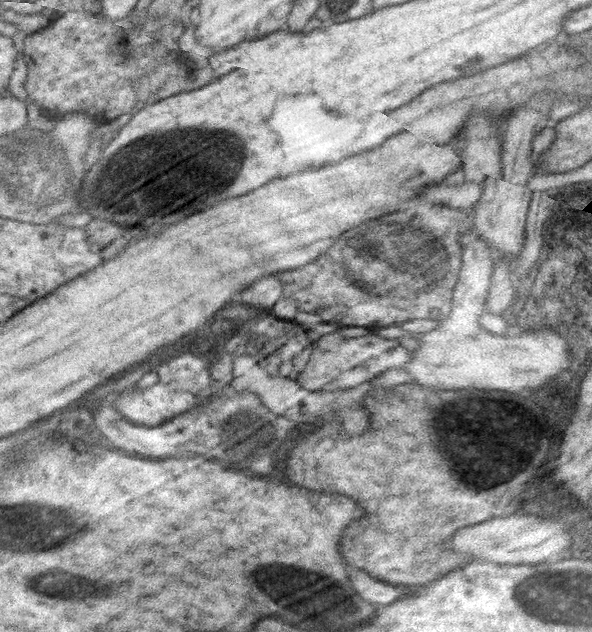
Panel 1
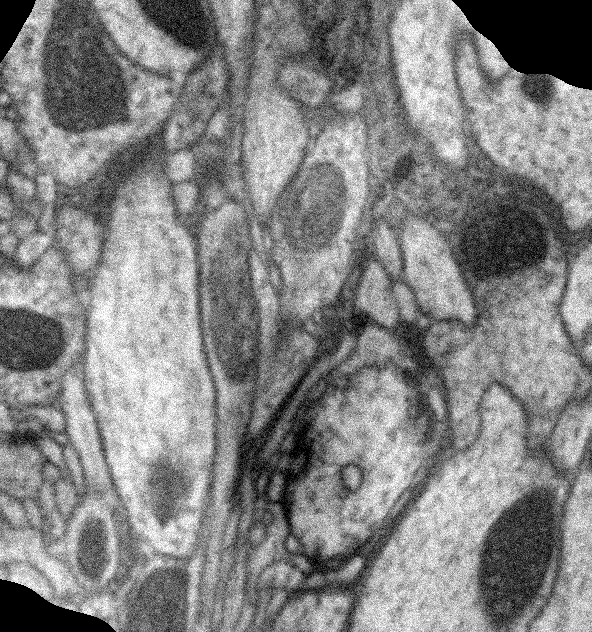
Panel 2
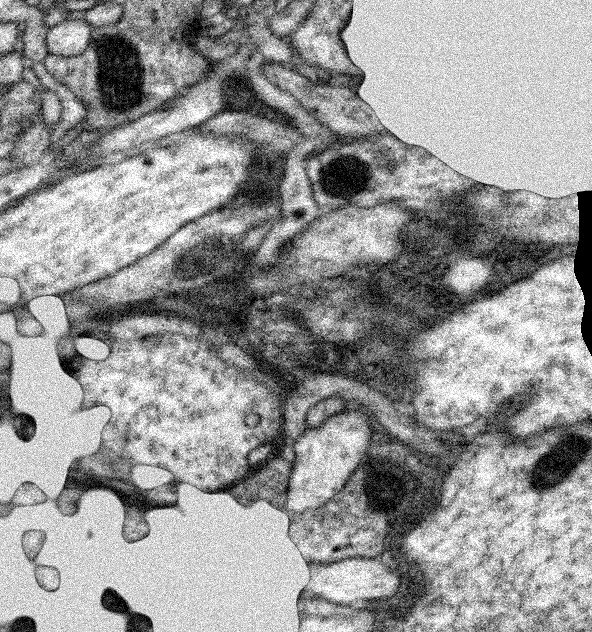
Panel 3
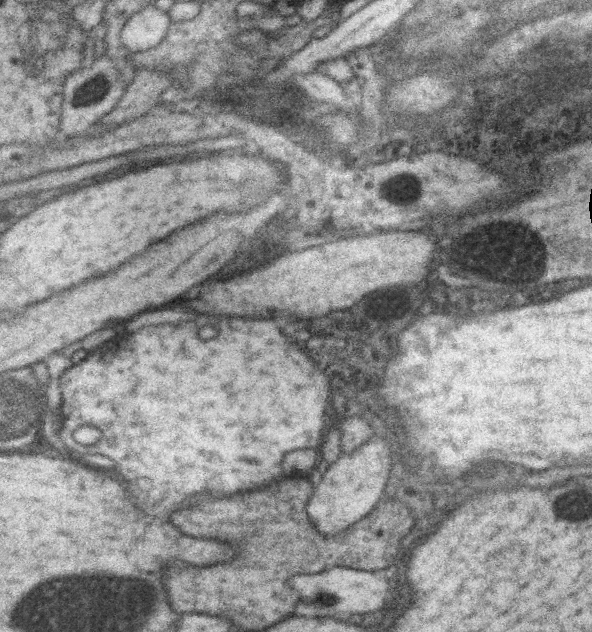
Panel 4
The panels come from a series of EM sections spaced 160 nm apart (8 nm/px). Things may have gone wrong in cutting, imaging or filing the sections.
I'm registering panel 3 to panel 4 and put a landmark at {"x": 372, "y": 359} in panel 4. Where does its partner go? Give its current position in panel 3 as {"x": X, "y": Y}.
{"x": 328, "y": 349}

